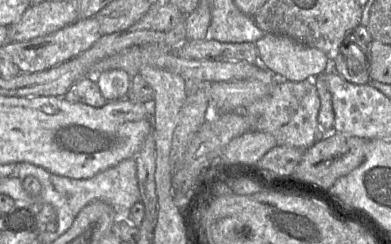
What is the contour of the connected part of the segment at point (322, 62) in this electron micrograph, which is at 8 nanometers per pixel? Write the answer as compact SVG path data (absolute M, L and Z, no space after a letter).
M265 33L255 42L259 54L259 60L266 69L270 70L280 80L301 82L307 79L314 79L325 73L333 73L334 61L329 60L326 54L318 48L302 44L292 38Z

